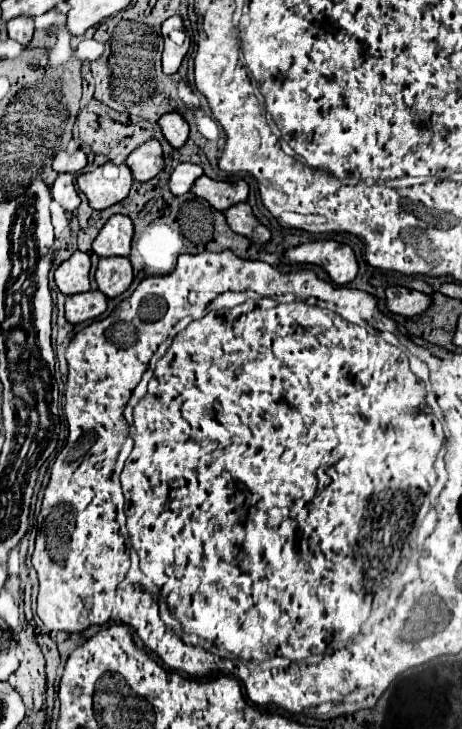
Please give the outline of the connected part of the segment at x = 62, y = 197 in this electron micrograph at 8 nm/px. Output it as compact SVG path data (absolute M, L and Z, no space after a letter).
M60 174L52 186L52 198L66 210L74 212L80 206L80 196L74 188L74 176L72 174Z

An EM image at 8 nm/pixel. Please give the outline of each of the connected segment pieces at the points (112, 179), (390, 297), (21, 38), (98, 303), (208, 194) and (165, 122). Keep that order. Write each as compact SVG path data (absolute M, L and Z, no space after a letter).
M106 162L94 172L78 176L78 186L94 210L106 210L108 206L124 200L132 182L134 178L130 168L126 168L126 164L116 166L114 162Z
M390 286L386 288L386 304L394 314L416 316L428 310L428 306L432 304L432 296L410 290L406 286Z
M18 16L18 18L12 18L8 22L8 36L16 42L20 42L22 46L28 46L30 40L32 40L32 34L34 34L34 20L28 18L28 16Z
M88 290L66 298L66 320L70 324L82 324L100 316L106 310L108 298L100 290Z
M200 176L200 180L196 180L196 184L192 186L190 192L208 200L210 206L214 206L216 210L224 212L230 206L234 206L238 202L244 202L248 198L250 186L244 180L218 182L218 180L212 180L208 176Z
M168 112L164 114L160 120L158 120L166 140L174 146L174 148L180 148L184 146L184 142L188 140L188 134L190 134L190 126L186 122L186 118L180 114L180 112Z

